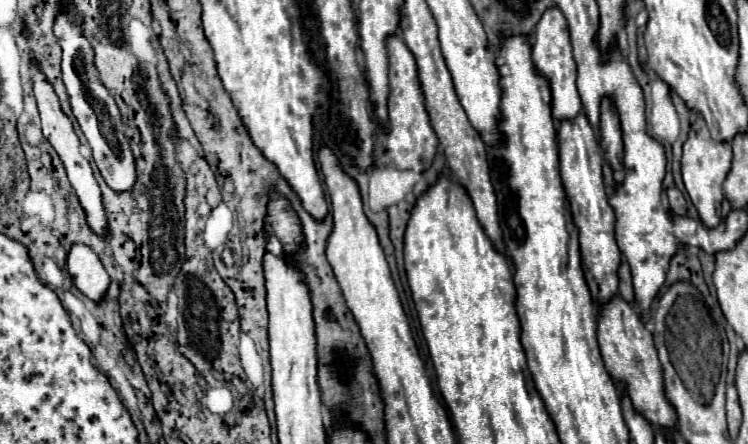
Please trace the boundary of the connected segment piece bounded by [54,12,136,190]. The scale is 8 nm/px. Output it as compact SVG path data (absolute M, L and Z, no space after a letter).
M74 12L62 14L56 18L54 32L58 36L58 42L62 46L62 78L70 96L72 112L76 120L80 122L80 128L94 152L94 162L100 168L100 174L114 190L130 190L136 182L136 170L134 170L134 158L130 152L130 146L124 136L122 118L114 104L112 94L98 82L98 72L92 64L92 48L88 40L82 36L80 30L80 16Z

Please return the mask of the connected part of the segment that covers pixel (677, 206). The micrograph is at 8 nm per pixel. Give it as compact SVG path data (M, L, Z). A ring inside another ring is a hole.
M668 188L666 194L668 194L668 200L670 200L670 210L678 216L686 216L688 208L686 208L686 200L684 200L682 192L678 188Z

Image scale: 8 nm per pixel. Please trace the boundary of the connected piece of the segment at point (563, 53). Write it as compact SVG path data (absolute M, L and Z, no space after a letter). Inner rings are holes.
M546 8L540 22L534 30L534 42L532 42L532 60L534 66L548 78L550 90L552 90L552 116L556 120L568 120L574 118L582 110L582 100L576 88L576 62L572 56L572 44L570 44L570 32L568 22L560 8Z

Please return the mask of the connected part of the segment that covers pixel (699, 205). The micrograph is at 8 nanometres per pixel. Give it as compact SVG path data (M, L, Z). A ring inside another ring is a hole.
M694 122L688 132L688 140L682 146L682 176L684 176L686 192L692 200L692 204L696 206L700 220L710 228L718 226L718 222L720 222L720 204L724 198L722 184L724 184L726 174L730 170L730 162L732 162L730 142L712 140L706 124Z

